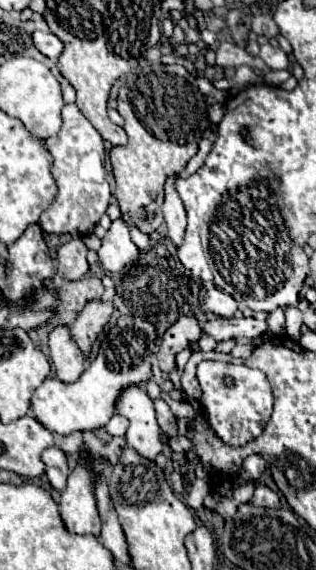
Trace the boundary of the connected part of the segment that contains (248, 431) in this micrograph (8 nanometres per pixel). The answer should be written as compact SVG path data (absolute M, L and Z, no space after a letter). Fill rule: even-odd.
M200 361L196 371L200 389L202 389L202 405L208 415L208 423L214 433L222 439L222 443L232 447L242 447L254 441L268 423L272 415L272 389L266 375L260 369L252 369L246 365L232 365L222 361ZM232 375L236 385L226 387L224 377Z

